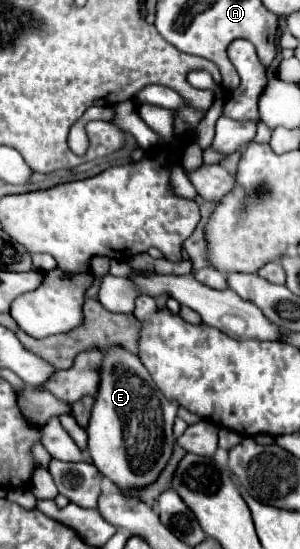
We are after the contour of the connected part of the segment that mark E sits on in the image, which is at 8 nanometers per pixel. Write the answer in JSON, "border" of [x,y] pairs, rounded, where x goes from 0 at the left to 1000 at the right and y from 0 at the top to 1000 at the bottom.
{"border":[[[373,634],[373,641],[353,638],[340,699],[287,780],[293,820],[313,849],[393,889],[460,893],[513,882],[573,831],[587,805],[573,772],[587,750],[593,736],[540,721],[500,678],[447,645],[407,634]]]}

